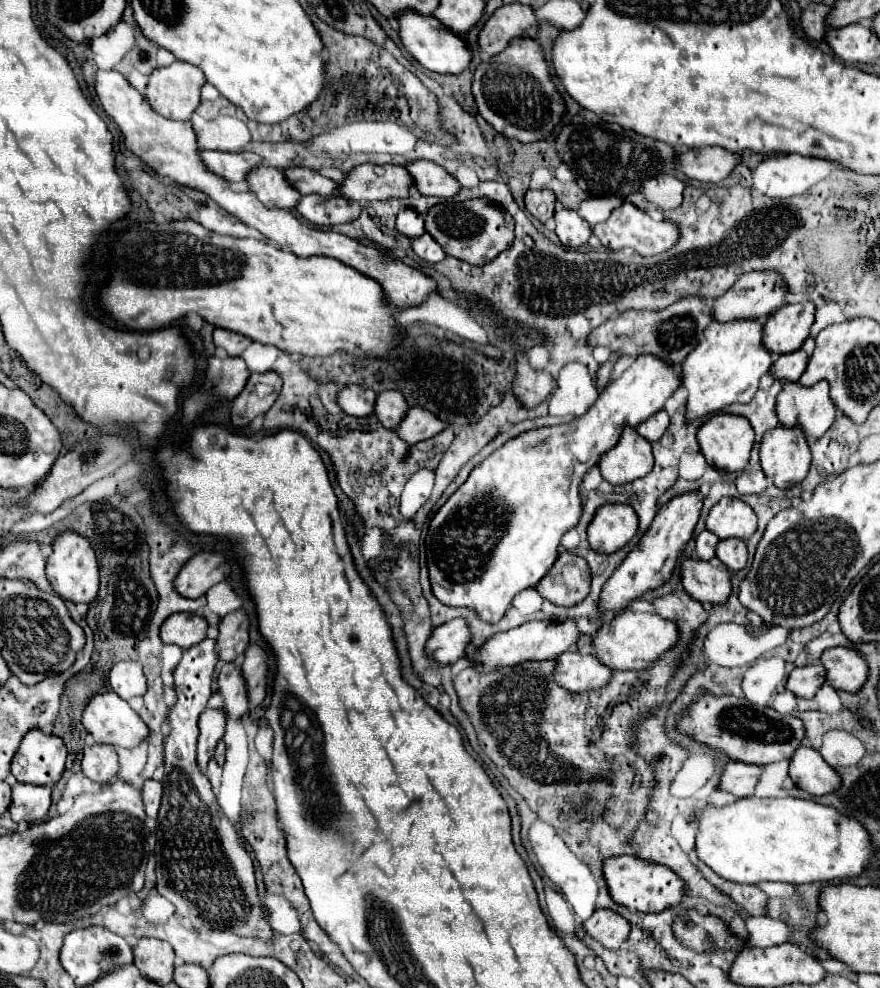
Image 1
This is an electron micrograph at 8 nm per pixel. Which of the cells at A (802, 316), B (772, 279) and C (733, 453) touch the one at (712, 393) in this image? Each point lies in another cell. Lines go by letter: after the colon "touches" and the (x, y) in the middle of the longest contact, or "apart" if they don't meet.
A: touches (763, 340)
B: touches (738, 319)
C: touches (714, 412)

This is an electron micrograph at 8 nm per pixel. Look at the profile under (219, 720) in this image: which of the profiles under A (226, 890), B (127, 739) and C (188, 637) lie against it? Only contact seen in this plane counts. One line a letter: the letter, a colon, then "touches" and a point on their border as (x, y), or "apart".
A: touches (196, 744)
B: apart
C: apart

